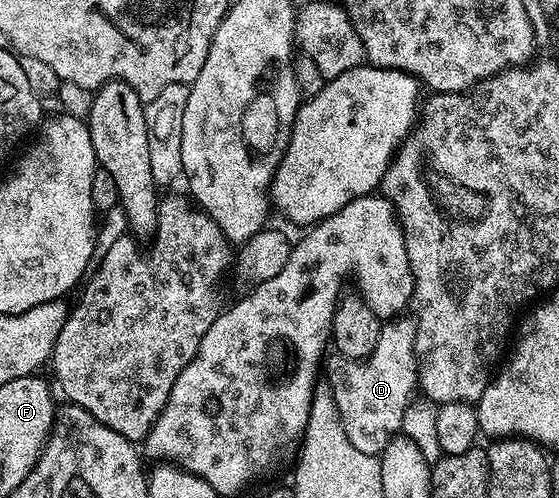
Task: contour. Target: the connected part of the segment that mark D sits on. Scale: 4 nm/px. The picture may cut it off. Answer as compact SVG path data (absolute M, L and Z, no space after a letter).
M388 319L381 330L381 338L377 338L373 354L363 360L350 360L338 354L332 357L325 364L325 382L333 390L335 414L345 430L345 438L349 438L361 454L379 456L391 439L400 435L405 410L419 388L414 319Z

